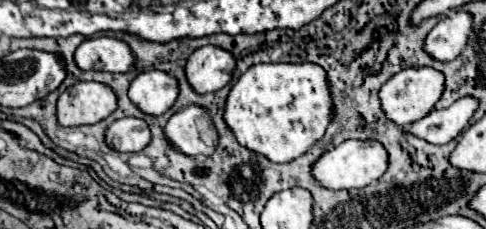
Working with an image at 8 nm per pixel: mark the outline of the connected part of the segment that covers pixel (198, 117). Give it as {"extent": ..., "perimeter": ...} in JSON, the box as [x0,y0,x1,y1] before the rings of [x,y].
{"extent":[164,105,218,155],"perimeter":[[[198,105],[176,111],[168,119],[164,135],[172,149],[182,155],[210,155],[218,143],[214,125],[210,125],[210,115]]]}

